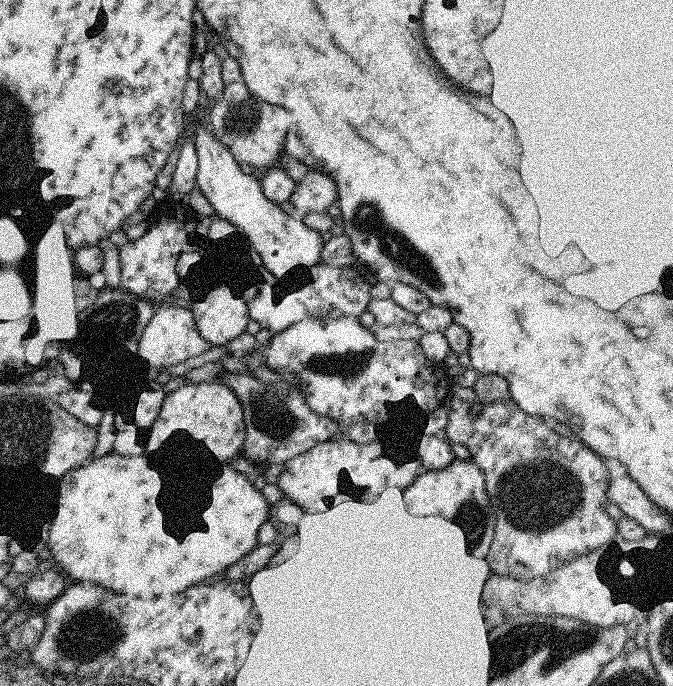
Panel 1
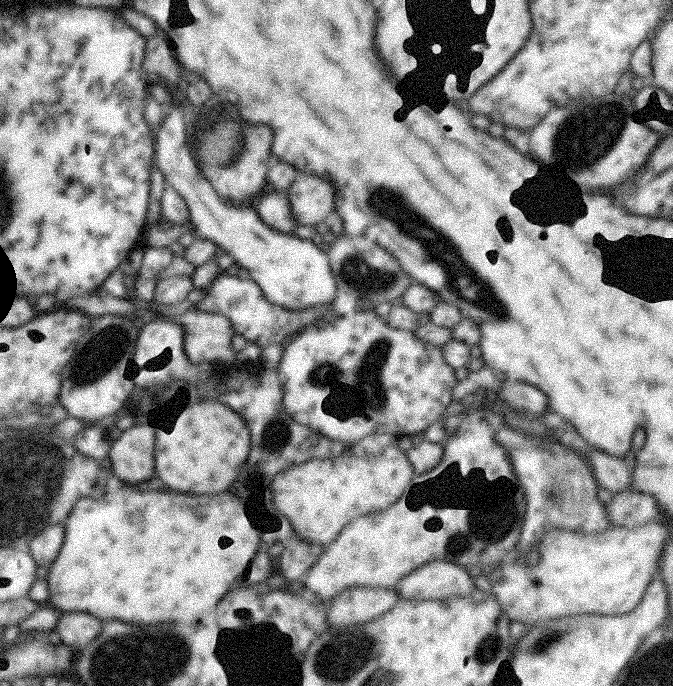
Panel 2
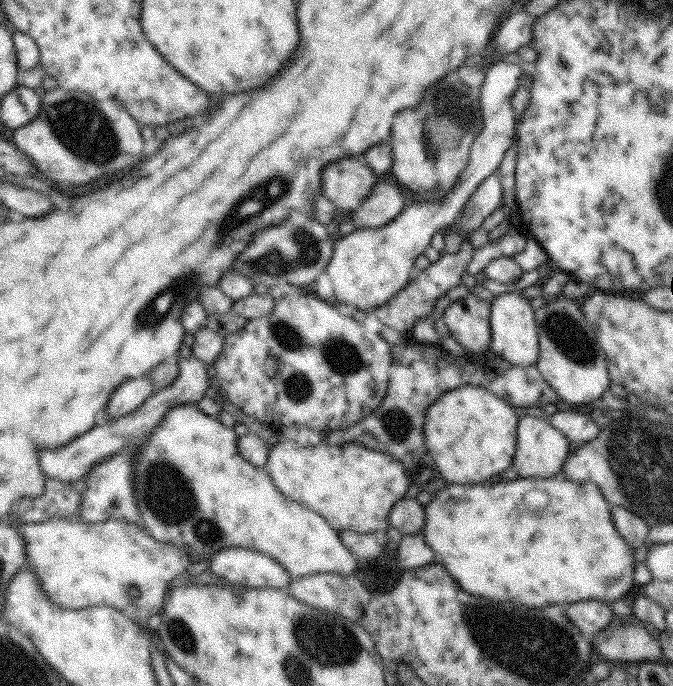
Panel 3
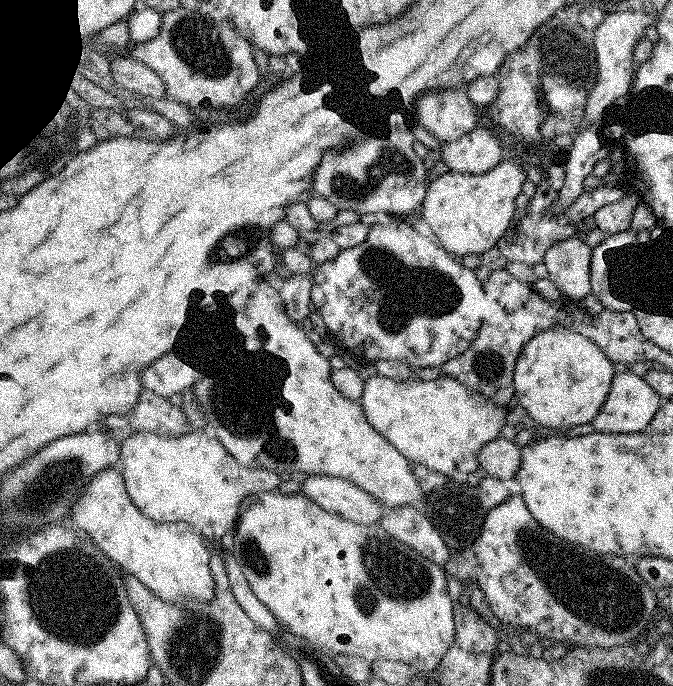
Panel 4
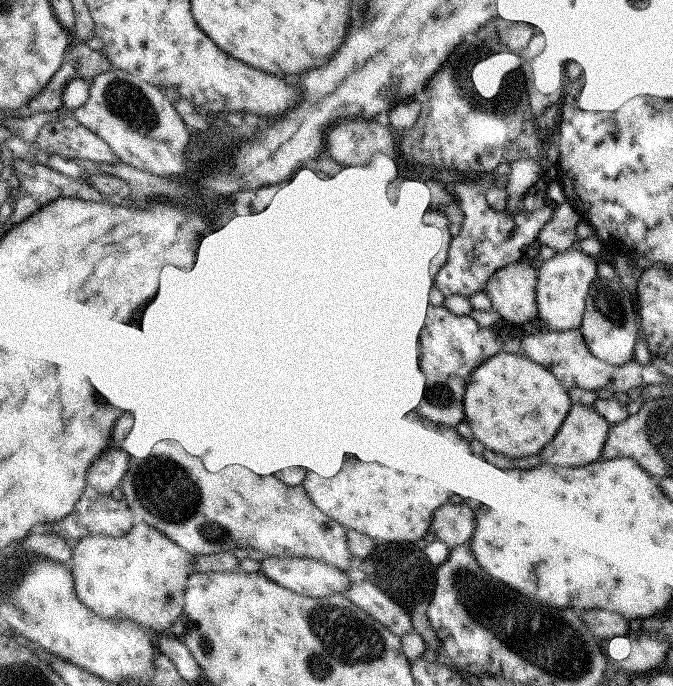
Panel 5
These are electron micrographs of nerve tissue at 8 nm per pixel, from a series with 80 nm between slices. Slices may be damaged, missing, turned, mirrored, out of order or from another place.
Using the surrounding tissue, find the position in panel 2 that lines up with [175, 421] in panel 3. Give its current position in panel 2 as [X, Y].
[498, 431]

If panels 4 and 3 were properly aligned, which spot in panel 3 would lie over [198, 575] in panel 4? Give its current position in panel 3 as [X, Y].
[123, 657]

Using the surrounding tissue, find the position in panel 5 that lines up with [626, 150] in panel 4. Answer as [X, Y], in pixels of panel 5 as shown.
[562, 167]

